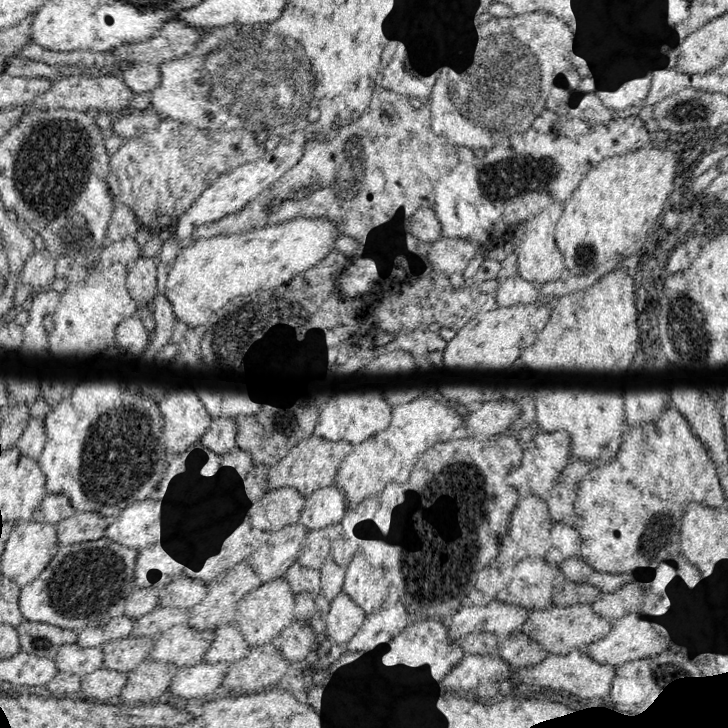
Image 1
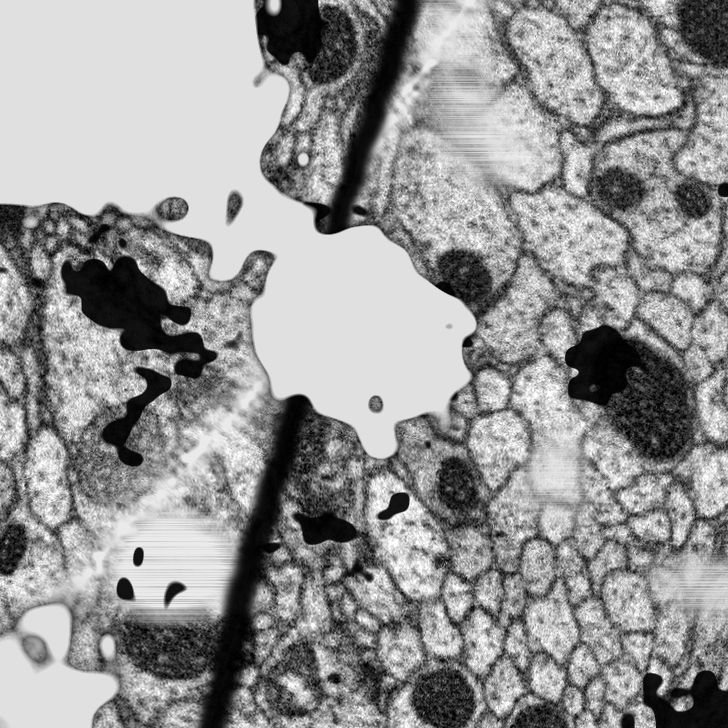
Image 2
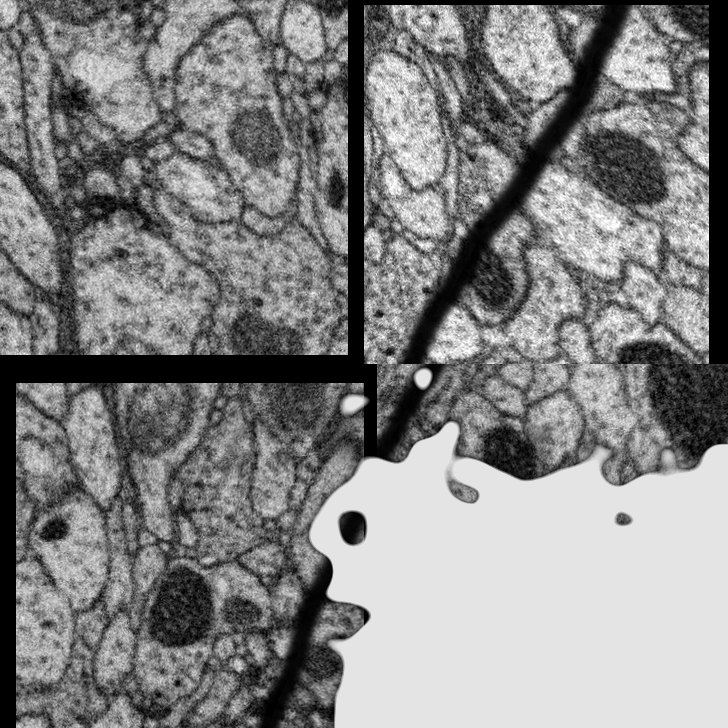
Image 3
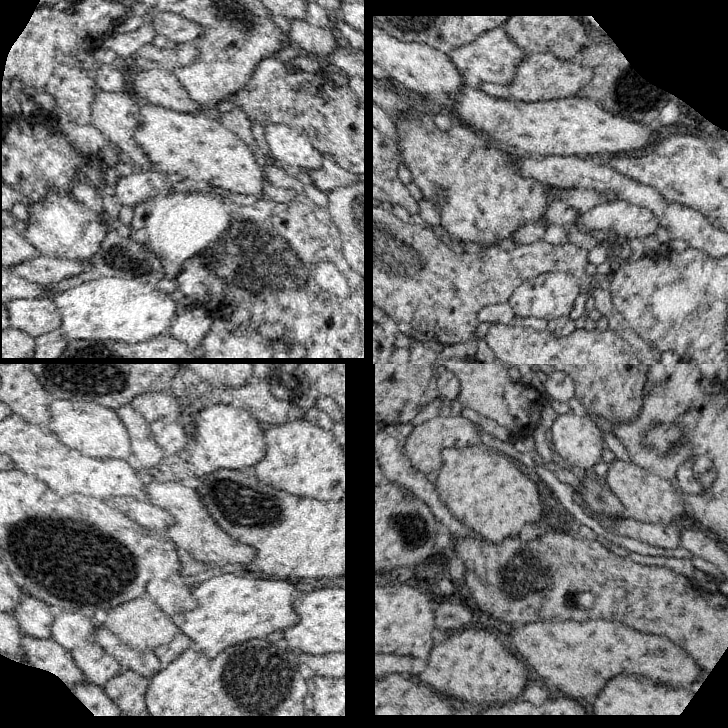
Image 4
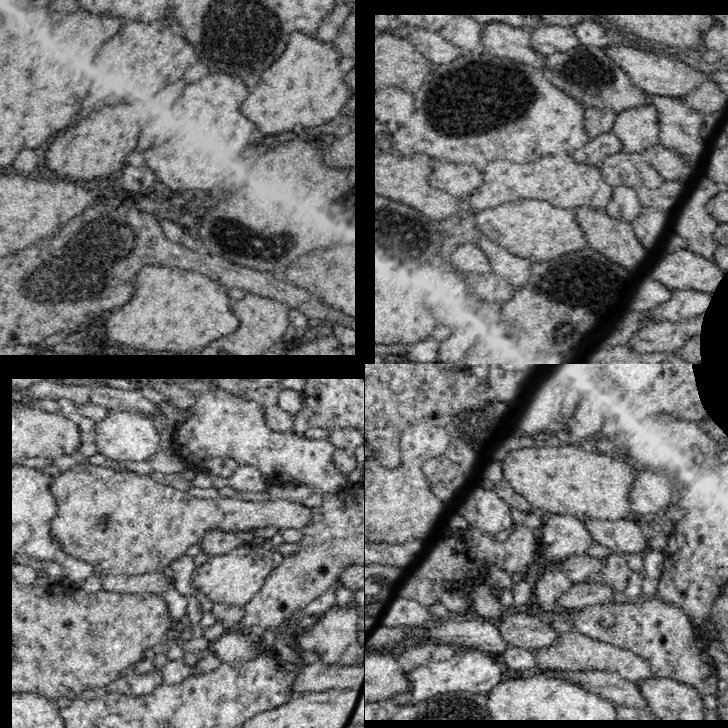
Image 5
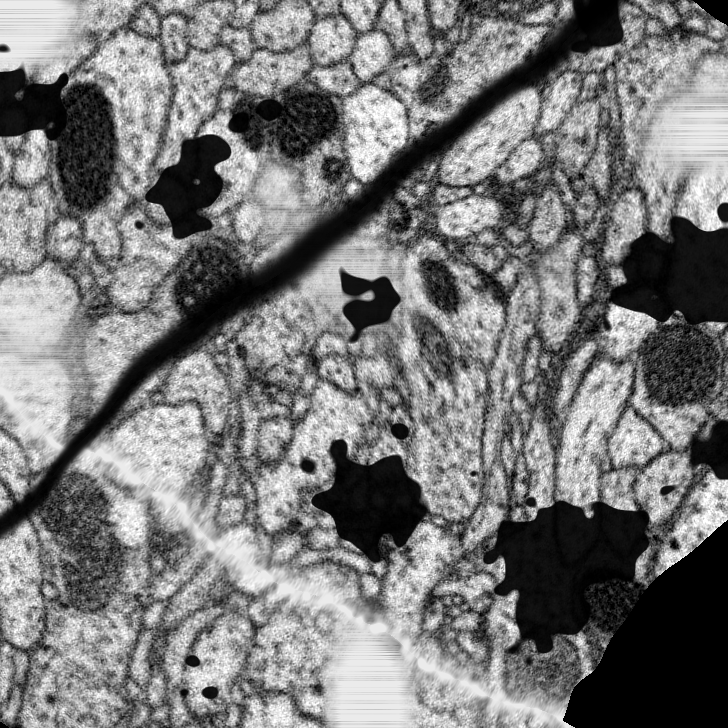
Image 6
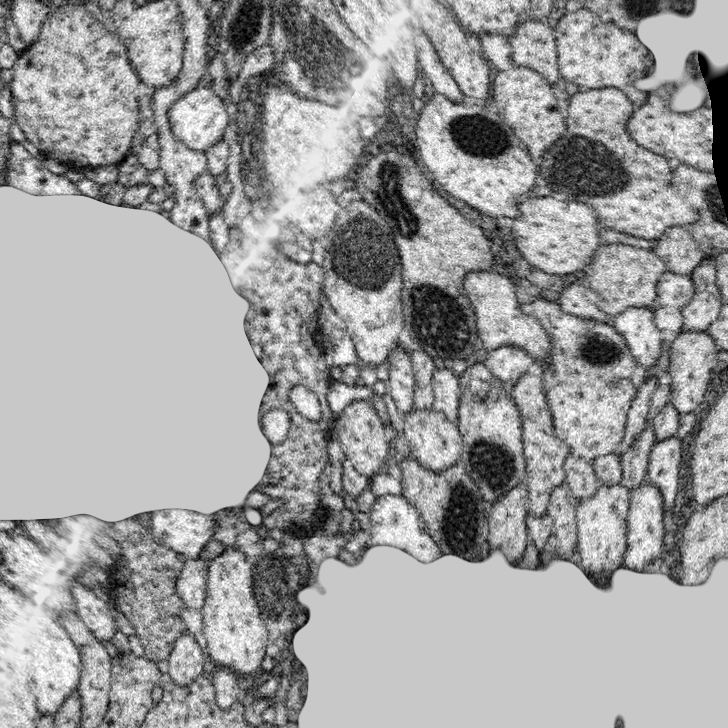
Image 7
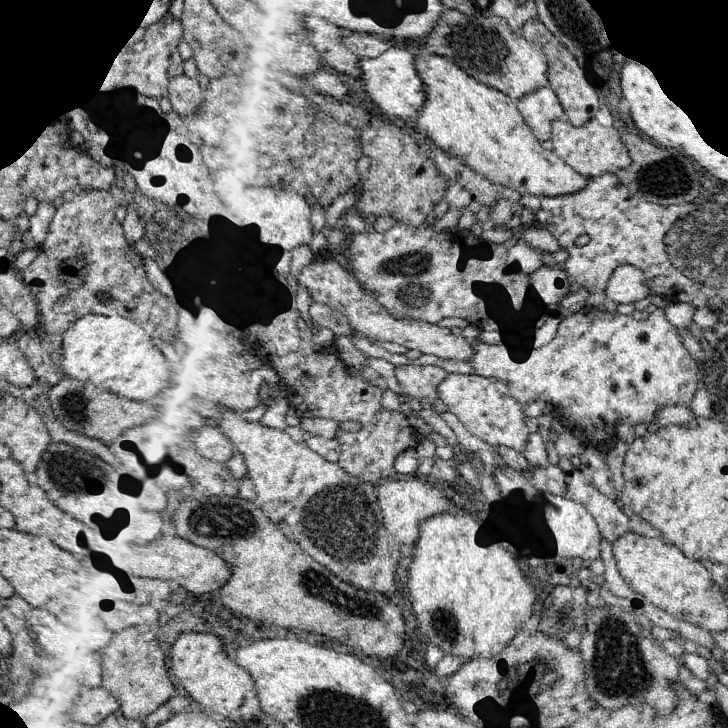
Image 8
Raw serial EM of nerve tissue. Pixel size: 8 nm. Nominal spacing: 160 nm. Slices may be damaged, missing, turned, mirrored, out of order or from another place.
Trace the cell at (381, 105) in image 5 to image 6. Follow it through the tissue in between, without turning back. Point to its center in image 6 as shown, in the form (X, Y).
(63, 241)

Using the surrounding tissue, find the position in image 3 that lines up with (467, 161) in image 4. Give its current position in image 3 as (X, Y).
(121, 329)

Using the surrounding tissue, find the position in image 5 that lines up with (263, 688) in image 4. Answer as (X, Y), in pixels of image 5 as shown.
(222, 37)

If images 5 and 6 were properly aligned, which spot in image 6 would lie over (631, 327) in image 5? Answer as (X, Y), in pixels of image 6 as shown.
(400, 90)

